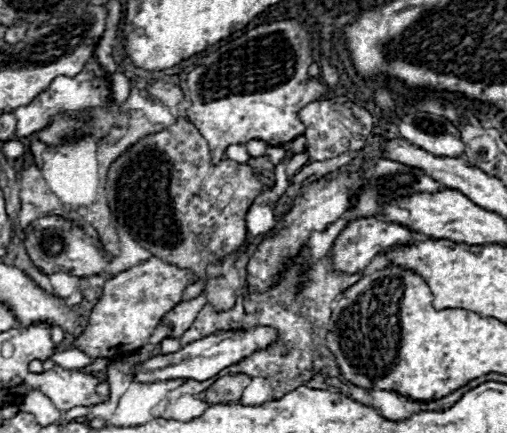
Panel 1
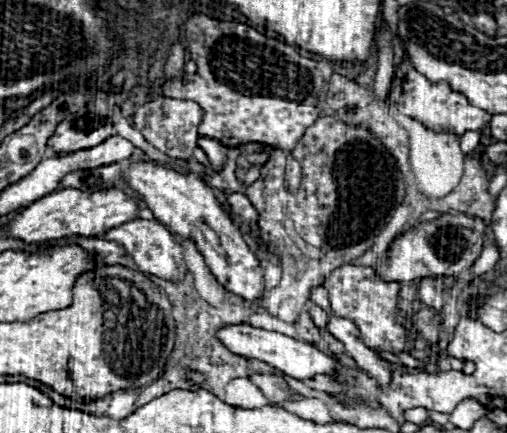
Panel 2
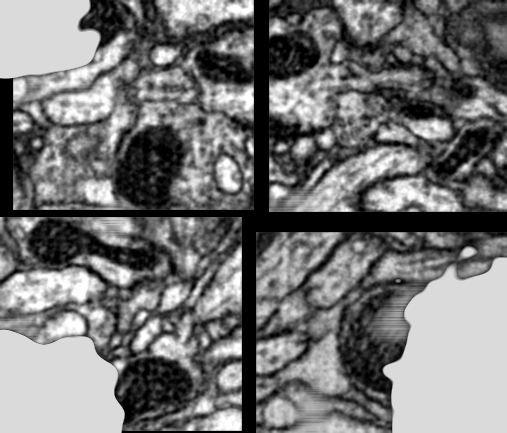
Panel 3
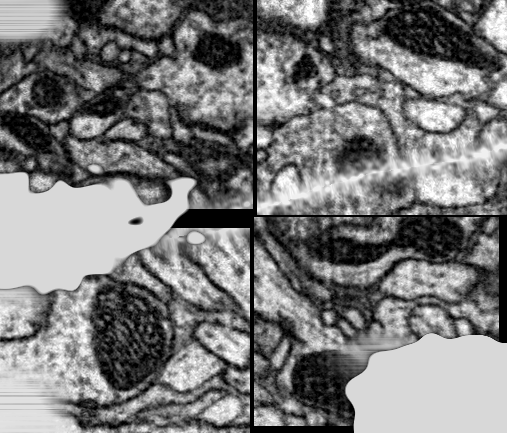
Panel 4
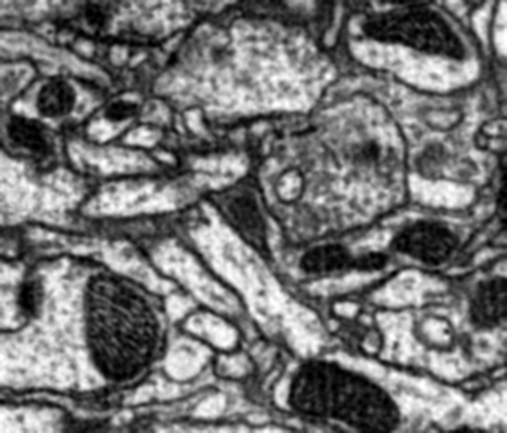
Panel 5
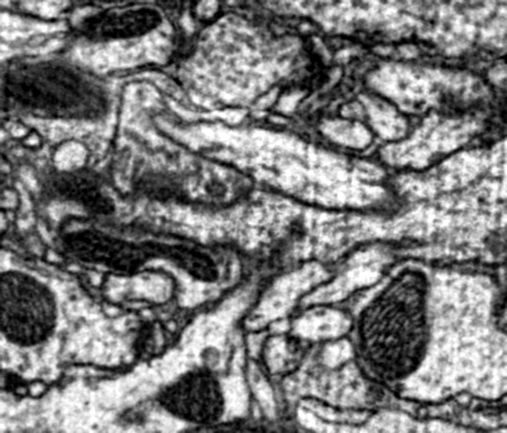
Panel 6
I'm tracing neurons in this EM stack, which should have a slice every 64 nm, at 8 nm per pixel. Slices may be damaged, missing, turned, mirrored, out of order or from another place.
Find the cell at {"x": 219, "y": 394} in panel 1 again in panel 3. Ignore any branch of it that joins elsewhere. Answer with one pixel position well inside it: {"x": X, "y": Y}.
{"x": 232, "y": 377}

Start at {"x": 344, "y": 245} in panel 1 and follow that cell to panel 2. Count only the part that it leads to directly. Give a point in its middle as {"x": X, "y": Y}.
{"x": 149, "y": 243}

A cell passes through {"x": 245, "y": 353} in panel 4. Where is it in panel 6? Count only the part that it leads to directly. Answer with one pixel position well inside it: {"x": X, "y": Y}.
{"x": 323, "y": 324}

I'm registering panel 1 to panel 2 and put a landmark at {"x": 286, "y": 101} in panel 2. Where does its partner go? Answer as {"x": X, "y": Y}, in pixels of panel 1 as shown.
{"x": 220, "y": 101}

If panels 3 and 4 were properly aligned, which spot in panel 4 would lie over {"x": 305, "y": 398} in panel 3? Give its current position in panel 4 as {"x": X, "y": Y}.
{"x": 207, "y": 392}

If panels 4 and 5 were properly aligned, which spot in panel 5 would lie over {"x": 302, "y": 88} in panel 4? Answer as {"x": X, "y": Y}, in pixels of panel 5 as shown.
{"x": 307, "y": 88}

